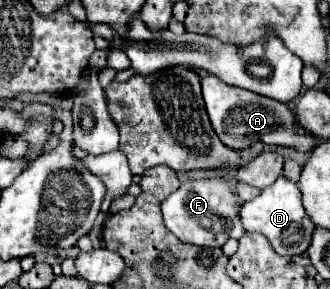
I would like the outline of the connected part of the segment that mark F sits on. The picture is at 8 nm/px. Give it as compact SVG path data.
M190 180L182 184L162 202L162 214L166 228L176 234L182 242L220 248L228 238L242 238L244 228L238 216L238 200L228 180Z

